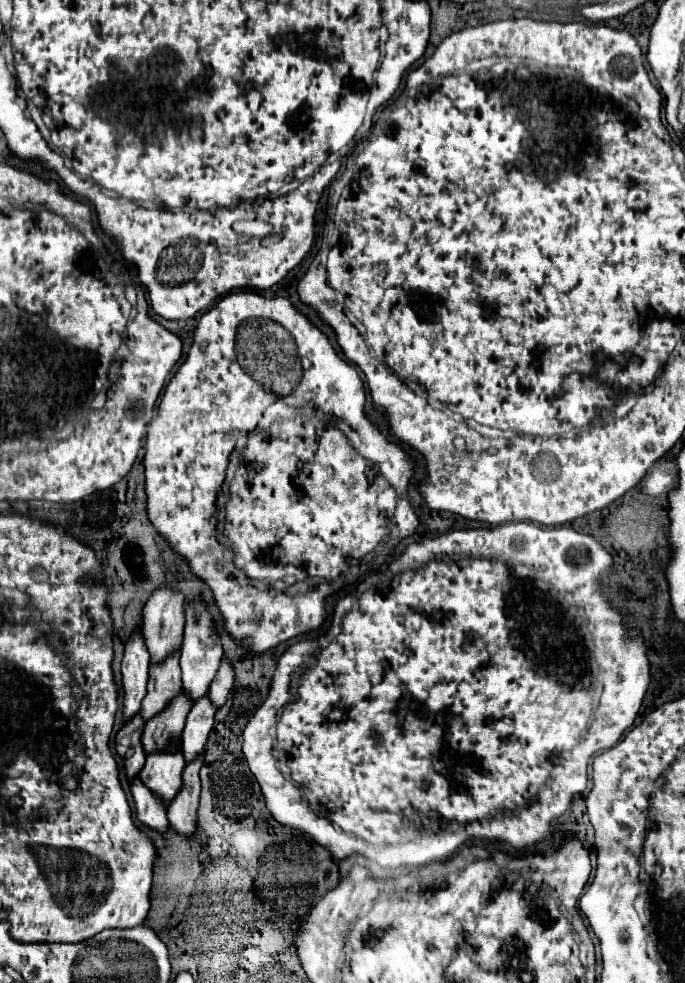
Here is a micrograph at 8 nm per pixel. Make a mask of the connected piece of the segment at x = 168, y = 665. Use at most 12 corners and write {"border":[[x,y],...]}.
{"border":[[180,654],[150,668],[142,718],[154,718],[180,694]]}

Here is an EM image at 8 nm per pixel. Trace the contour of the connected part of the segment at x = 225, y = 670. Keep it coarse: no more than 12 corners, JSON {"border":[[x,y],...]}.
{"border":[[224,658],[210,700],[216,708],[224,706],[234,684],[234,668]]}

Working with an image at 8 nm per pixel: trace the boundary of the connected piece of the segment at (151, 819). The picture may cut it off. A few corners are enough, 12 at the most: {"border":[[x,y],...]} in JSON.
{"border":[[138,778],[132,782],[136,818],[166,832],[164,804]]}

